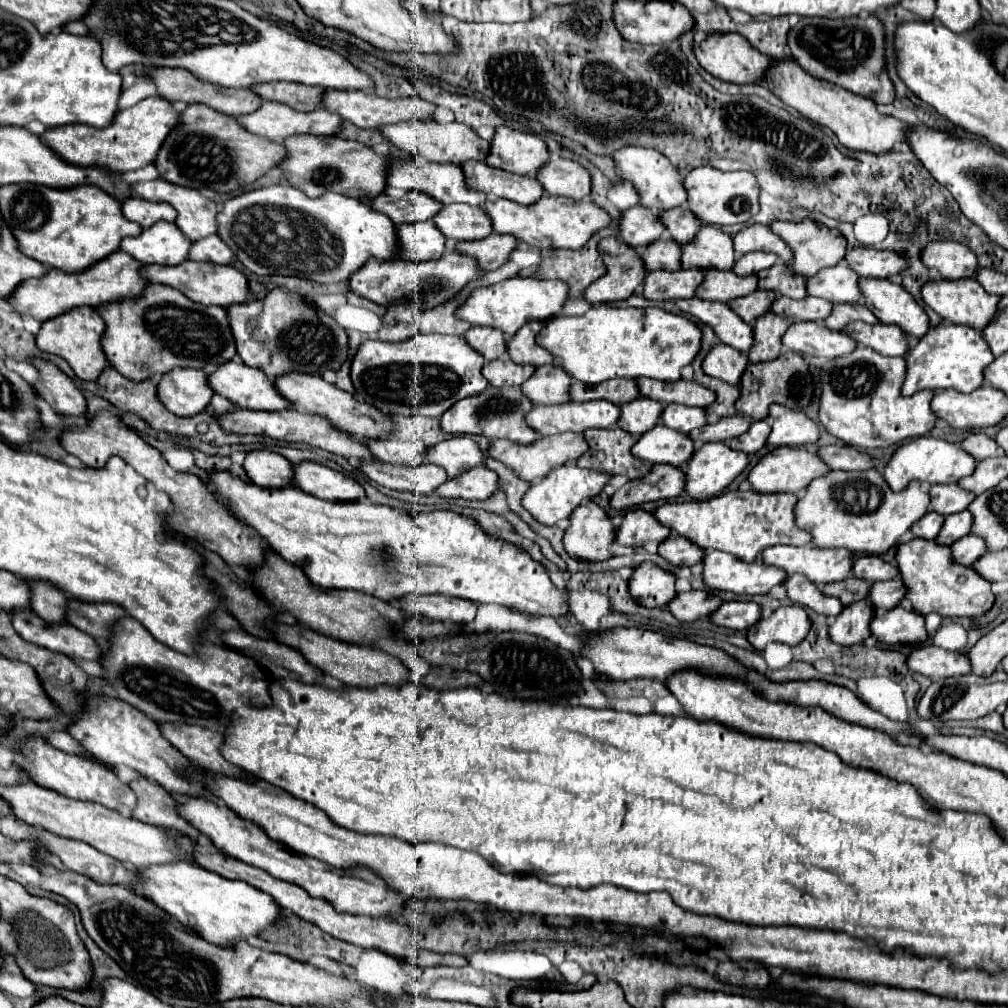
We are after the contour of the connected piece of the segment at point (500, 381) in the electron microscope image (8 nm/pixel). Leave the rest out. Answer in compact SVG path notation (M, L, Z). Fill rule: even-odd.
M492 360L484 364L484 378L492 384L492 386L520 386L524 384L532 374L534 374L536 366L524 366L524 364L516 364L512 360Z

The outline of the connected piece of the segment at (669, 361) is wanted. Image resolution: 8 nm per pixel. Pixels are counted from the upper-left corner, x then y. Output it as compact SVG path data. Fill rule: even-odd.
M592 306L582 316L556 316L546 320L542 334L538 334L540 346L556 354L562 366L574 380L584 384L600 384L612 378L656 378L664 382L680 380L680 370L696 358L702 348L702 330L692 320L667 312L662 308L614 308Z

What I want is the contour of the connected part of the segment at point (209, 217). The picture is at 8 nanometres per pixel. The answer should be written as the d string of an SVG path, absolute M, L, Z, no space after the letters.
M152 180L132 184L132 192L134 196L144 200L168 202L178 212L176 226L192 242L216 234L218 206L210 198L202 196L198 190L170 184L166 180Z

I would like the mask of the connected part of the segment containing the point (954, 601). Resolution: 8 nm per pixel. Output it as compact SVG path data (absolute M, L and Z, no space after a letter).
M914 538L898 546L896 562L902 582L908 586L908 600L920 614L938 612L940 616L950 618L980 618L994 606L990 582L984 580L974 568L958 564L948 546L936 544L934 540Z

